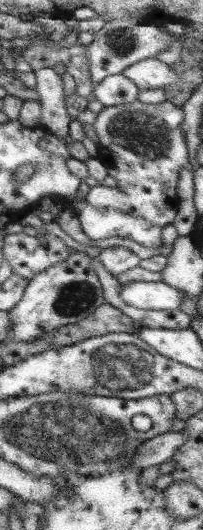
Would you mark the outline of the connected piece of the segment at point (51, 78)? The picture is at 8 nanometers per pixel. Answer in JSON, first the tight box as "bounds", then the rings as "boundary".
{"bounds":[32,68,70,138],"boundary":[[[41,68],[32,72],[35,76],[35,89],[40,96],[41,113],[39,127],[58,138],[68,137],[70,117],[66,114],[61,75],[51,68]]]}

